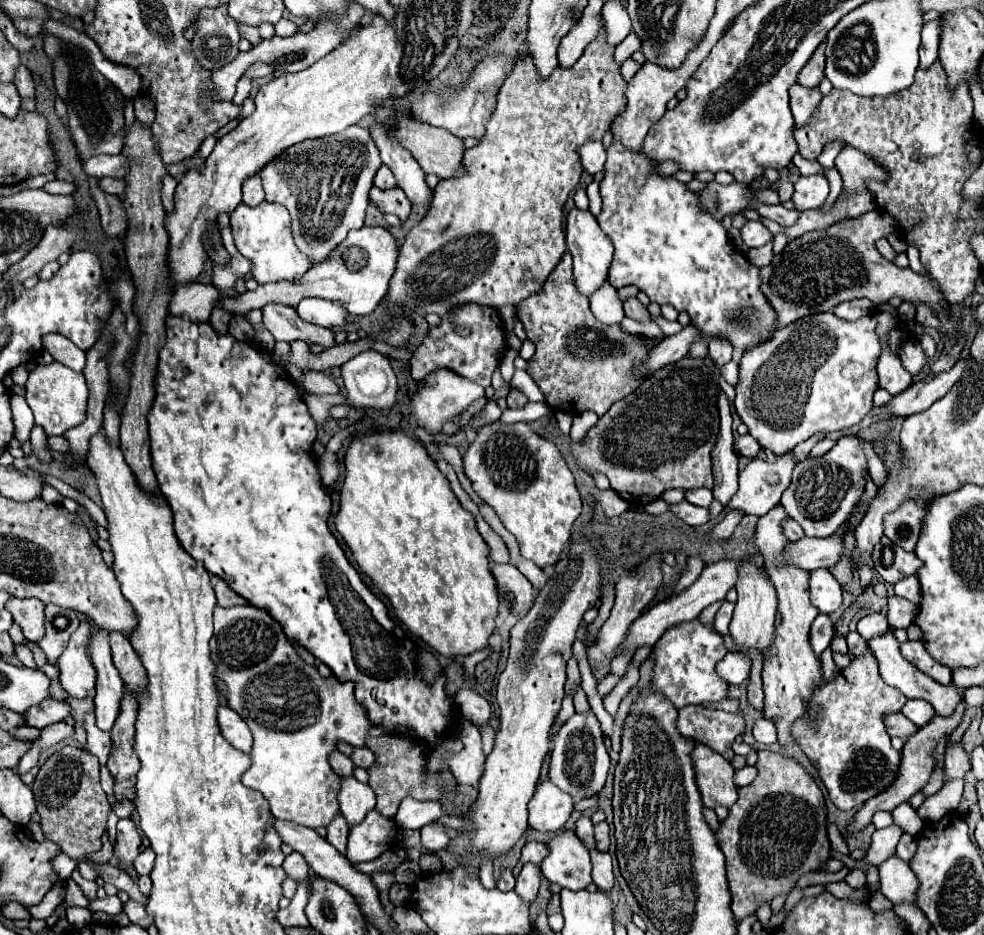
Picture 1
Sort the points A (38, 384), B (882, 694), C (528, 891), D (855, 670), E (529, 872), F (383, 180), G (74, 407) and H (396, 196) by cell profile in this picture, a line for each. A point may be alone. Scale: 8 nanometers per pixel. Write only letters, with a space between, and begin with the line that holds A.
A G
B D
C E
F
H

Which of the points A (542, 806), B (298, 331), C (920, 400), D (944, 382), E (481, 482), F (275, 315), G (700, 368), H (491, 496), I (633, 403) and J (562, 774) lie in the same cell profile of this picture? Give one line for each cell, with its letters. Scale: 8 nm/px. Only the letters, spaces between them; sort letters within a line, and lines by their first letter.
A
B F
C D
E H
G I
J

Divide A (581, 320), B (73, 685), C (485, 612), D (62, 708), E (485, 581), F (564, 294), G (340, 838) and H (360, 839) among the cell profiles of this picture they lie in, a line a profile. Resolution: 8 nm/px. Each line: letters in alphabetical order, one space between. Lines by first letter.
A F
B
C E
D
G
H

